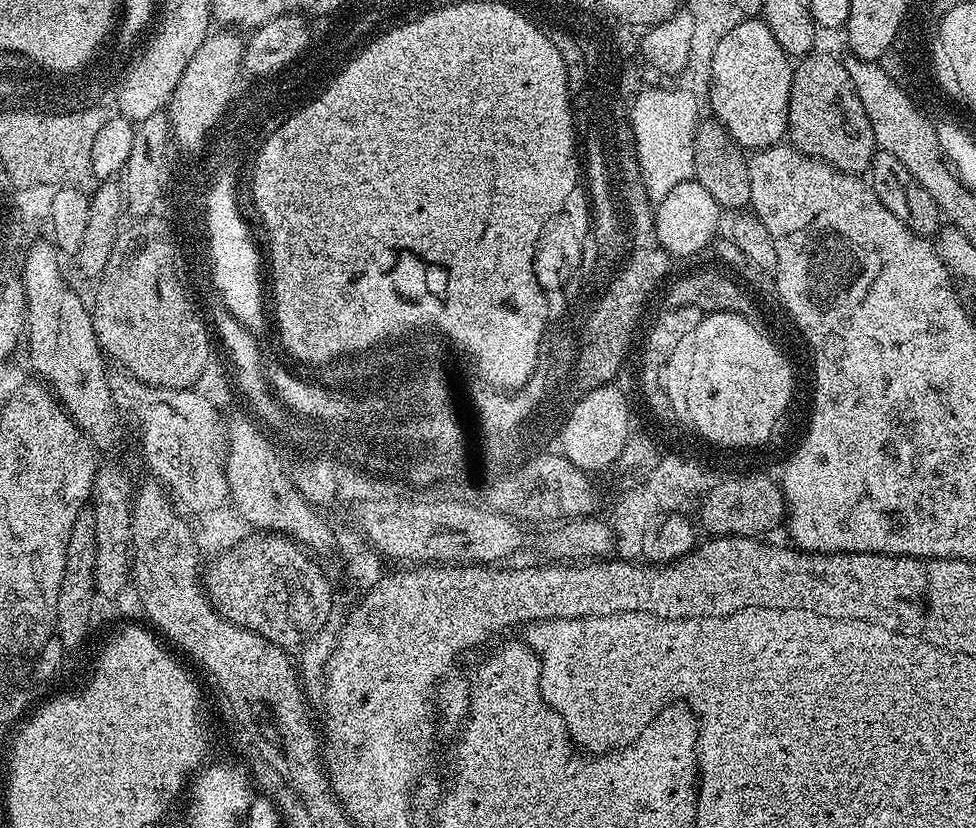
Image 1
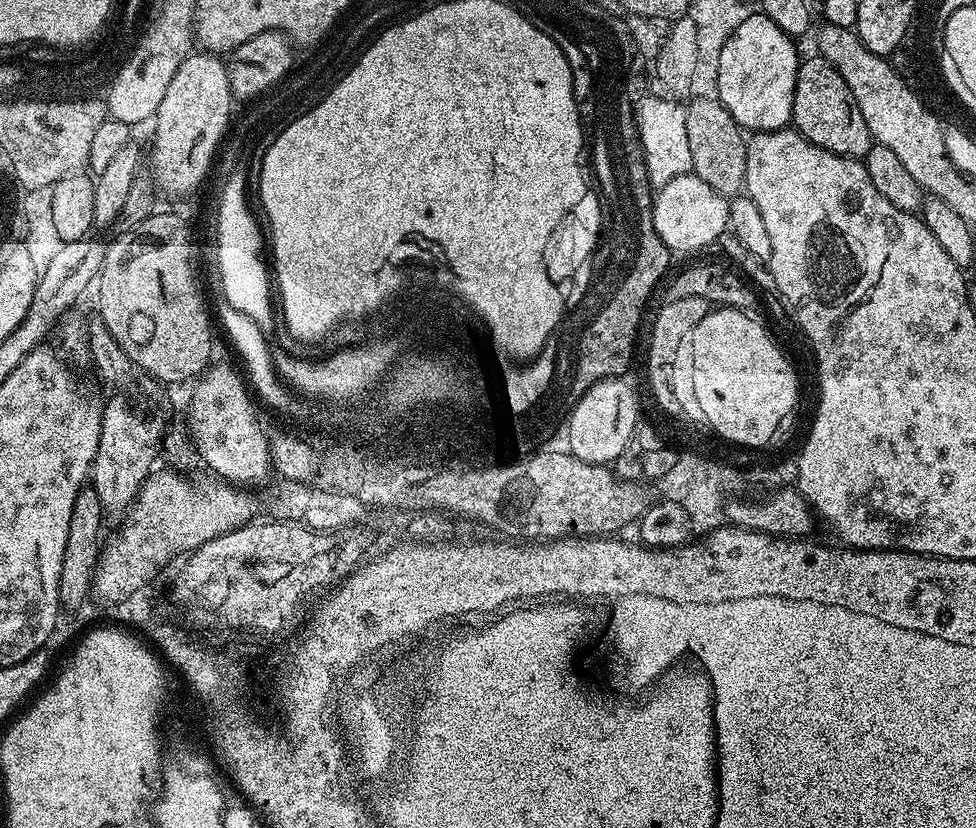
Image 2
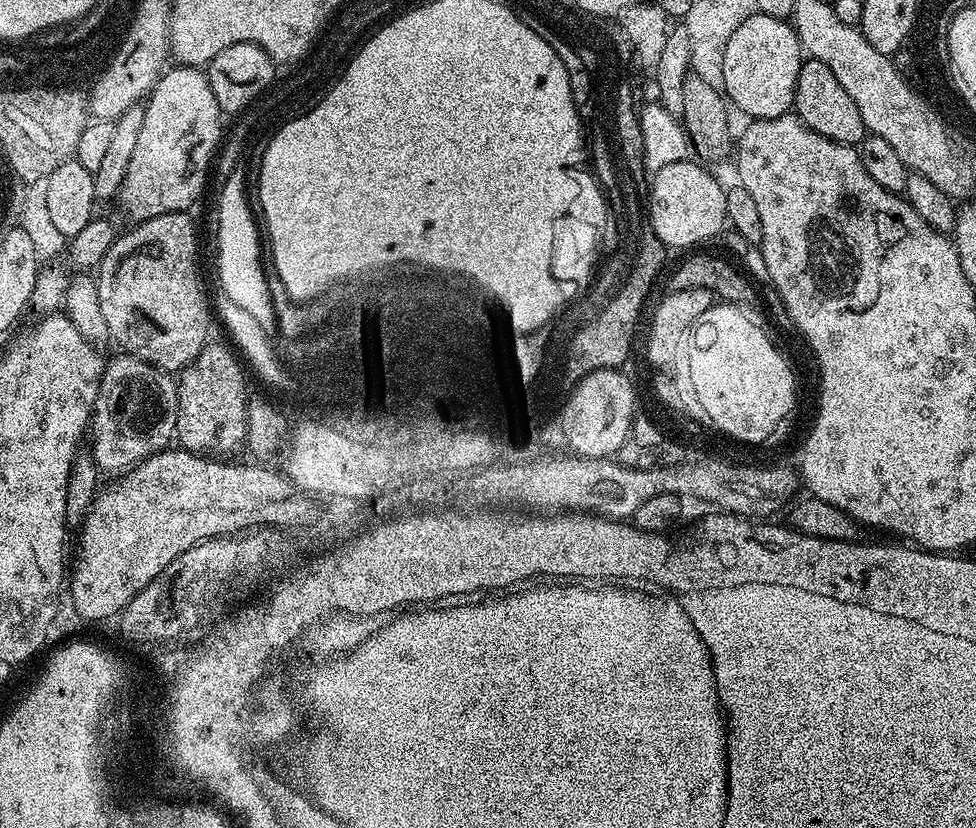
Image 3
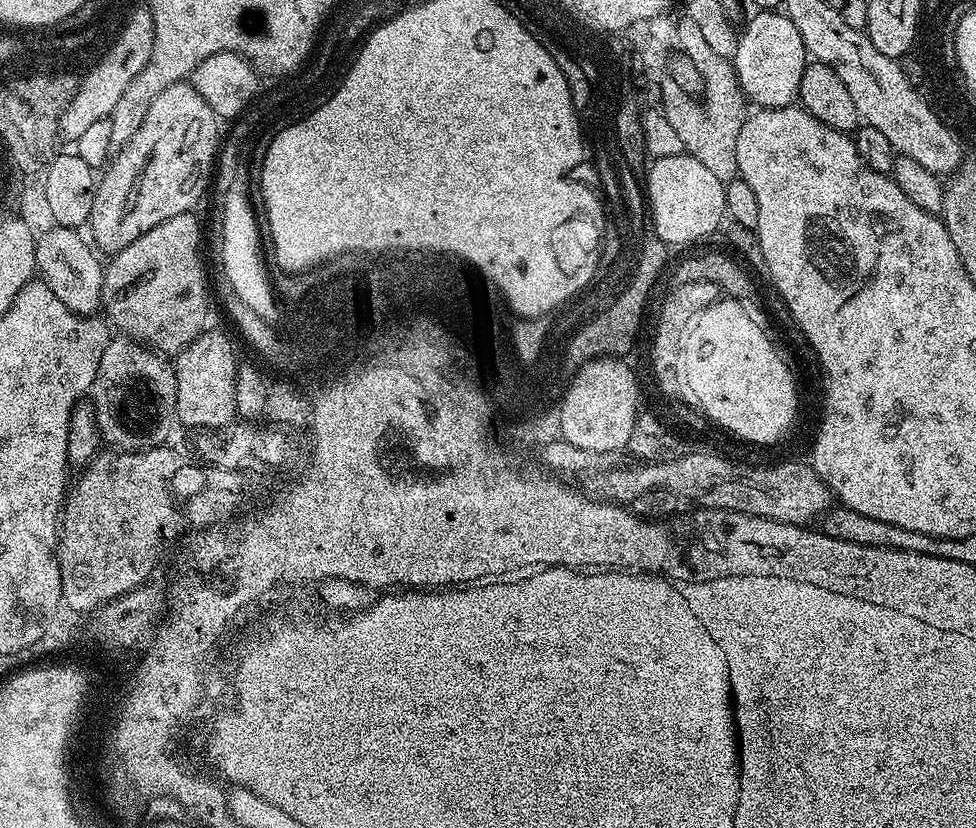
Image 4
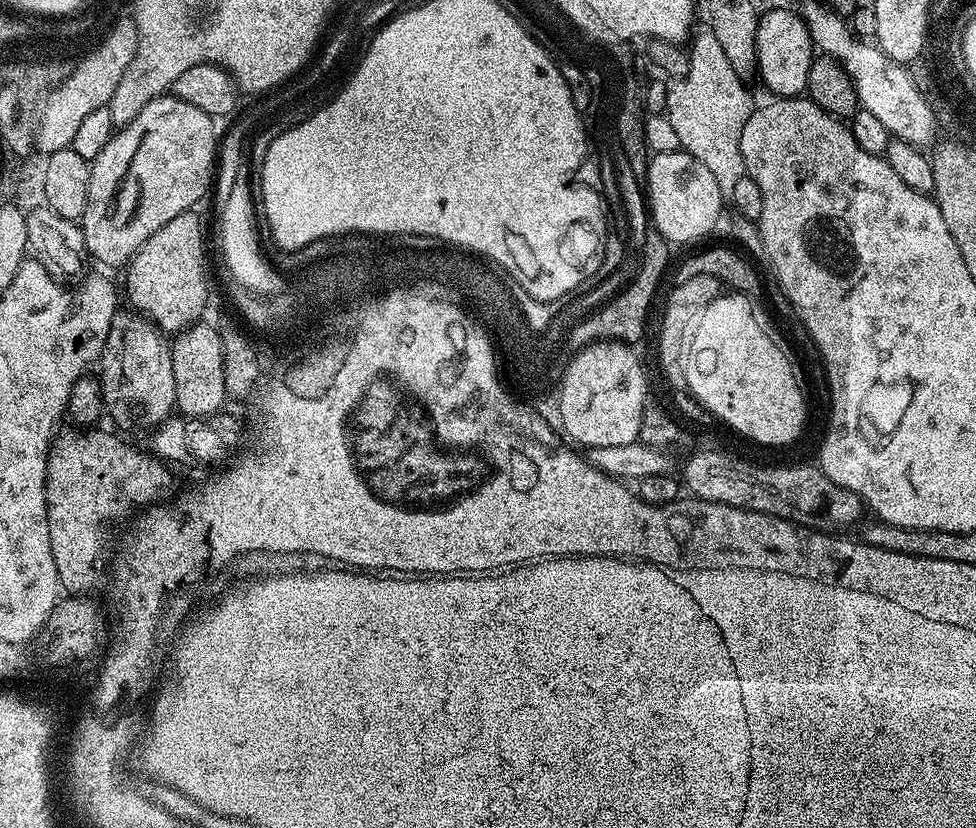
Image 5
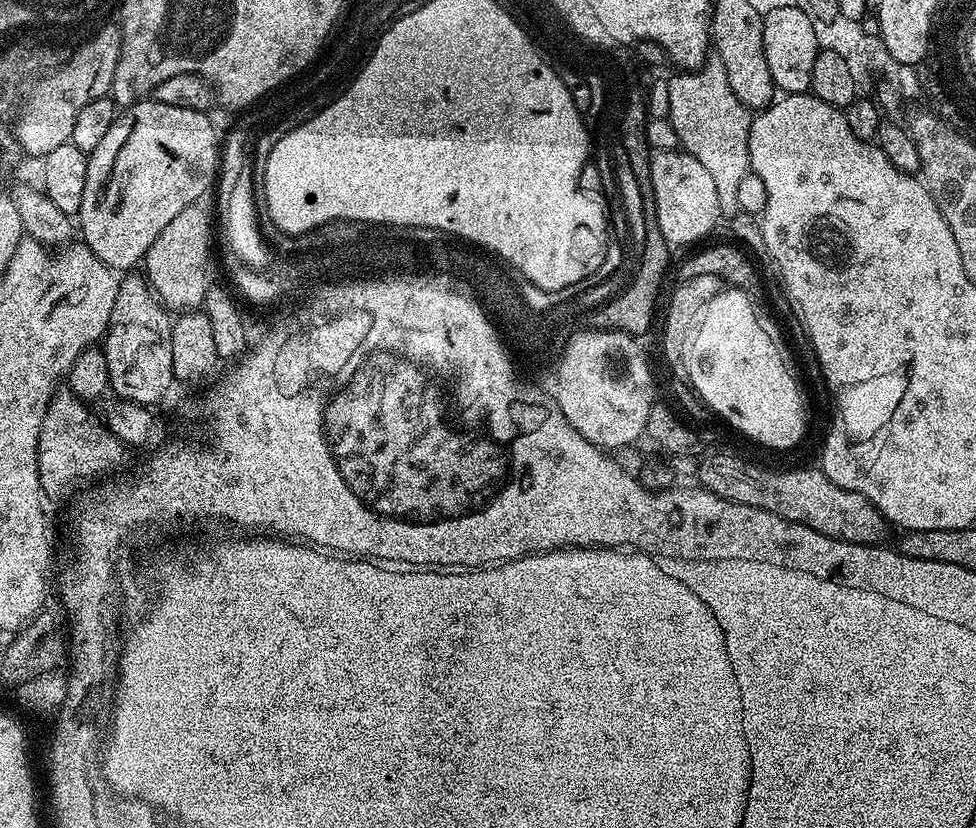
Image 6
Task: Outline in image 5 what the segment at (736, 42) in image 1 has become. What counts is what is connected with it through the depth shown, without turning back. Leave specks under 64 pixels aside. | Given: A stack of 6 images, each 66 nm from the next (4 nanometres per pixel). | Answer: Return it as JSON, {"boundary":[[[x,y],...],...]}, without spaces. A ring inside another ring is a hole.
{"boundary":[[[791,7],[767,9],[760,16],[756,35],[756,72],[776,98],[796,98],[807,89],[814,45],[799,11]]]}

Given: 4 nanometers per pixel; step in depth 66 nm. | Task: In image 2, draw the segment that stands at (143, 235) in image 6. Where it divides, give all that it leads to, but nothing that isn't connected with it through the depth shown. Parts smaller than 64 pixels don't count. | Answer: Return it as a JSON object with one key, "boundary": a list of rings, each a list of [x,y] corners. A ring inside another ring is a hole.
{"boundary":[[[204,50],[188,55],[178,70],[174,70],[174,78],[170,78],[166,94],[162,94],[162,102],[158,102],[154,117],[156,129],[152,132],[152,176],[164,192],[192,192],[203,180],[205,183],[221,141],[229,131],[228,115],[232,112],[234,97],[228,89],[228,70],[223,59],[220,61],[218,57],[210,55],[214,54]]]}

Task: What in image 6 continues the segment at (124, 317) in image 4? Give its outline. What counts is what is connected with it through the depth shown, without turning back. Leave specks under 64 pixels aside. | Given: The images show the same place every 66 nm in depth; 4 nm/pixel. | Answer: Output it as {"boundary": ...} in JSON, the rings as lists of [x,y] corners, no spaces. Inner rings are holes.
{"boundary":[[[200,206],[187,208],[166,225],[166,230],[162,230],[158,238],[154,238],[154,246],[150,246],[144,255],[143,275],[160,303],[173,313],[190,312],[203,305],[210,287],[210,275],[204,268],[207,261],[207,237],[213,230],[214,226]]]}

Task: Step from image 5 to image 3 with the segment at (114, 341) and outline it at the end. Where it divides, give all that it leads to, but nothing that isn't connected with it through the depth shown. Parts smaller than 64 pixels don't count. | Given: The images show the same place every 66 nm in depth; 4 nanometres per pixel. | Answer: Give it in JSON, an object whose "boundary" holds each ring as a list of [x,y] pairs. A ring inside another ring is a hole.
{"boundary":[[[116,354],[113,360],[109,359],[104,365],[104,373],[98,386],[98,398],[96,405],[92,408],[92,419],[90,421],[90,440],[93,444],[90,451],[96,466],[101,473],[123,474],[136,464],[141,464],[146,458],[150,458],[155,452],[165,451],[168,443],[173,443],[176,434],[176,415],[178,414],[178,384],[169,373],[153,364],[147,364],[139,360],[137,356],[127,354]]]}

